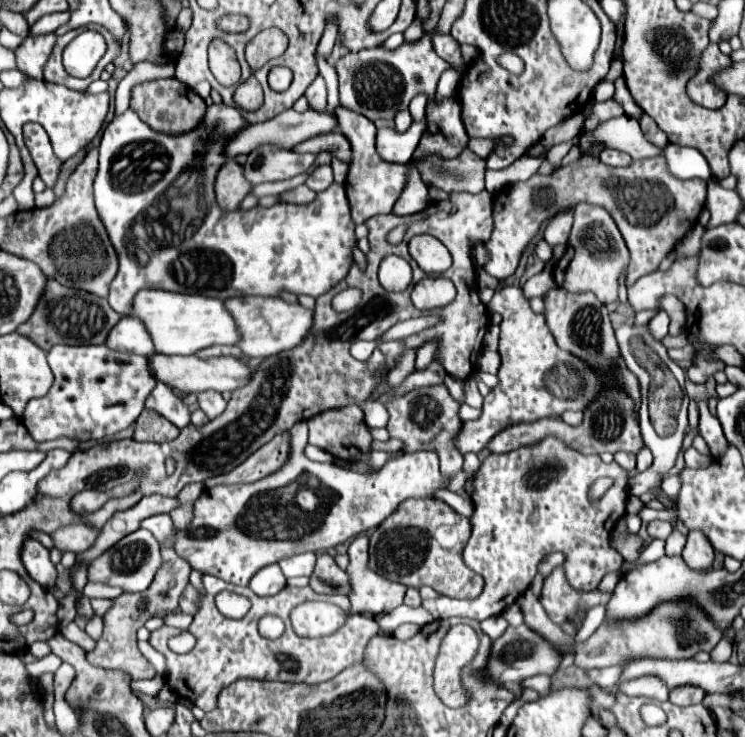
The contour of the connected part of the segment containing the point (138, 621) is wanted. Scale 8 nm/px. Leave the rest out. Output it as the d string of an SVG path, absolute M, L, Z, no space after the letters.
M163 545L161 547L161 555L163 555L163 571L159 571L159 575L155 575L151 587L147 591L141 591L139 595L119 595L111 609L103 615L103 635L97 641L95 651L87 653L87 661L95 667L101 669L119 669L131 675L131 679L149 679L153 677L153 669L147 663L147 659L143 657L143 653L137 647L137 639L135 633L139 627L145 625L147 619L155 617L155 615L165 615L165 613L173 613L177 611L177 601L183 593L183 589L189 583L189 573L191 573L191 565L187 565L187 561L183 557L179 557L175 553L175 549L171 545Z

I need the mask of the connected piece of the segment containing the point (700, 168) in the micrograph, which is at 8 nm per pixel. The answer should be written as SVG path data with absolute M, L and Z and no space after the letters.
M669 143L665 147L663 157L667 159L669 171L679 179L699 177L699 179L707 181L711 177L707 159L695 147L681 147L681 145Z

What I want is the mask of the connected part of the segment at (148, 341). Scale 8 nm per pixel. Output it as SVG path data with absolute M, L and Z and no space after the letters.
M121 317L121 321L111 329L105 345L115 351L131 351L145 357L151 357L155 353L153 339L145 323L137 317Z

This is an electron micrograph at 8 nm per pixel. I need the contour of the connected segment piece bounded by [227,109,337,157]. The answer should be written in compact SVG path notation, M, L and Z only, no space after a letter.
M287 109L287 111L283 111L283 115L277 115L271 121L257 123L257 125L247 125L247 131L241 131L239 139L233 139L227 145L227 155L235 157L239 153L249 153L259 143L283 143L283 147L295 147L295 145L299 145L299 143L303 143L303 141L307 141L307 139L311 139L315 135L331 133L335 129L337 129L337 119L331 113L325 113L325 111L319 113L315 109L309 109L305 113L297 113L293 109Z

